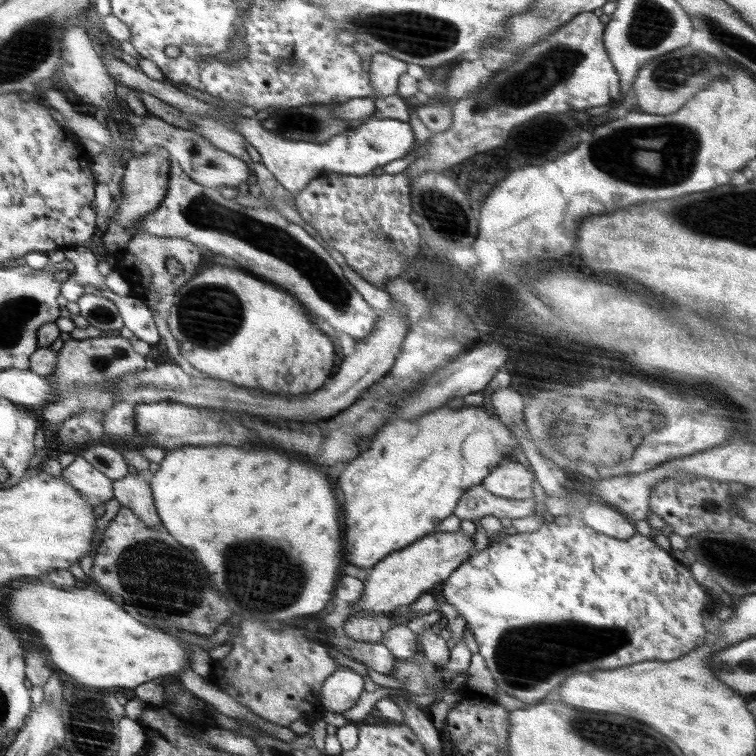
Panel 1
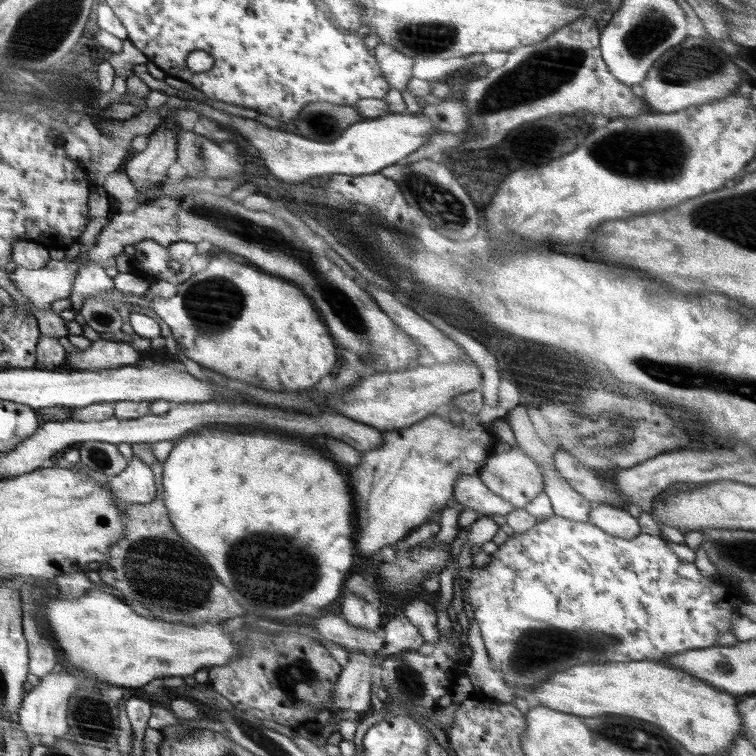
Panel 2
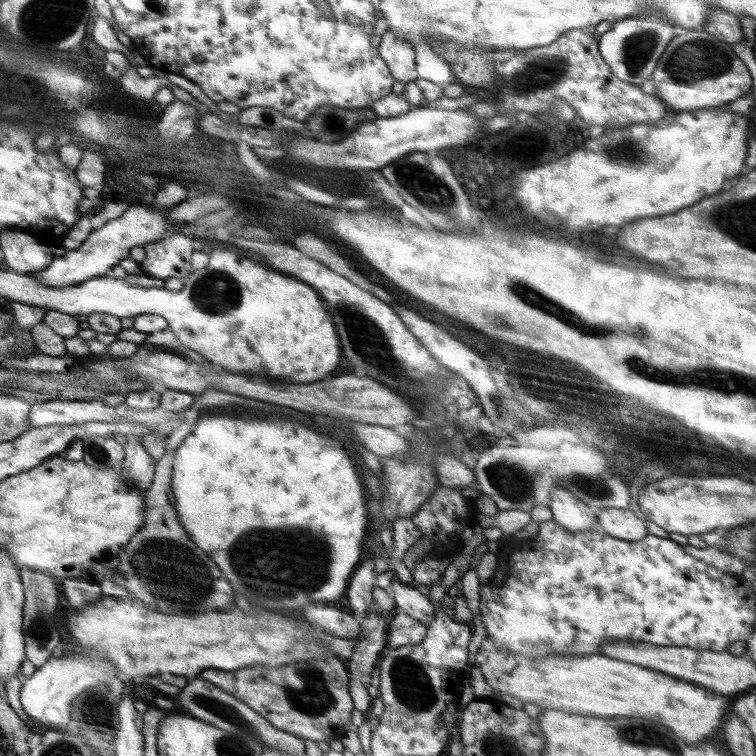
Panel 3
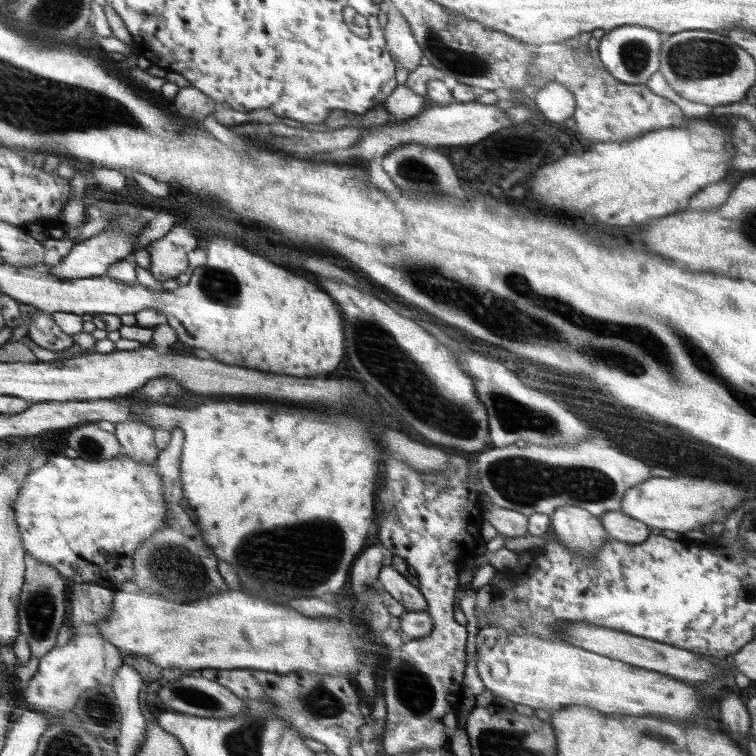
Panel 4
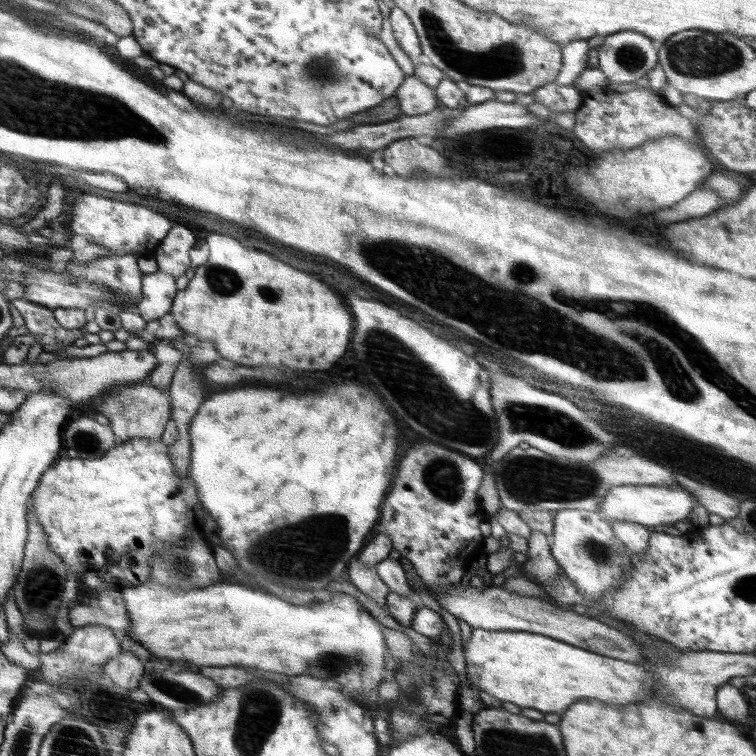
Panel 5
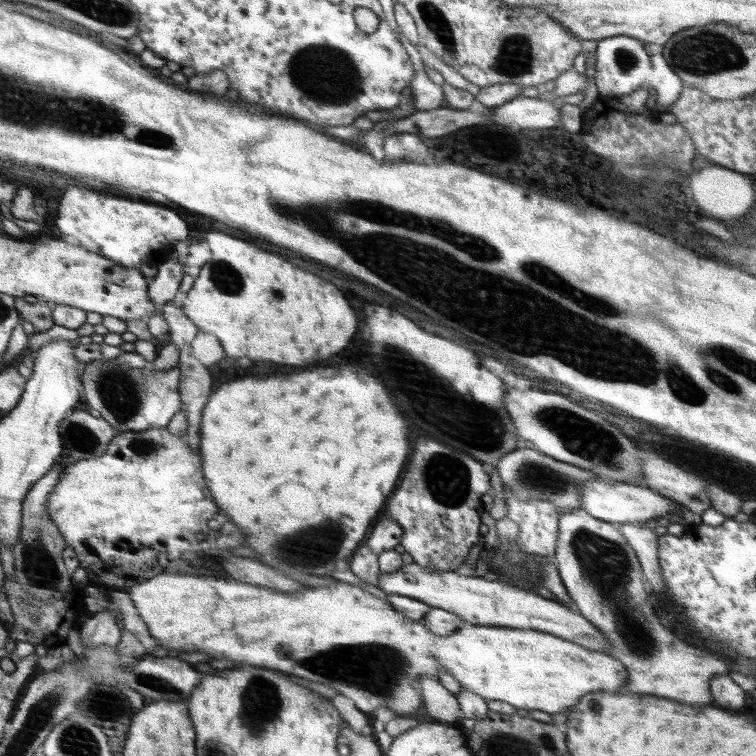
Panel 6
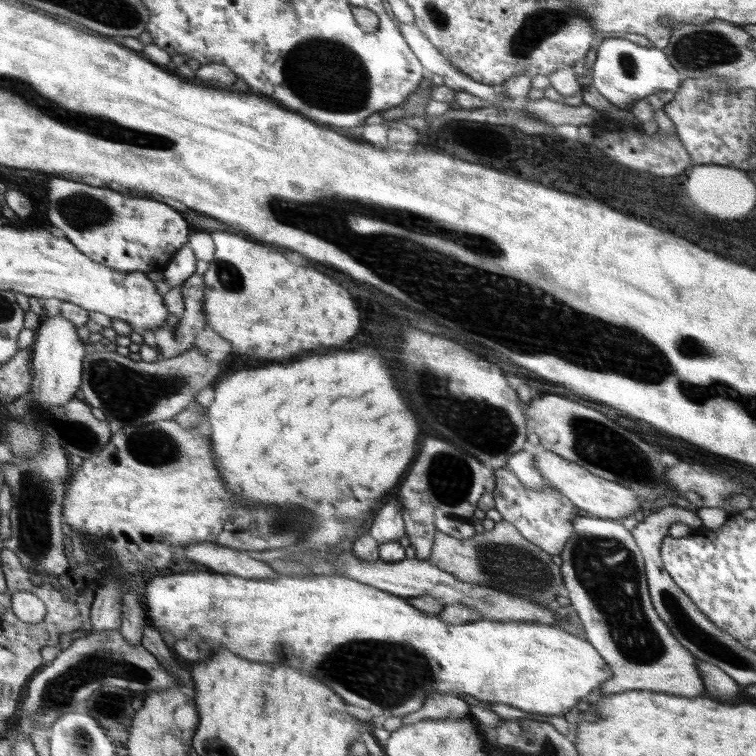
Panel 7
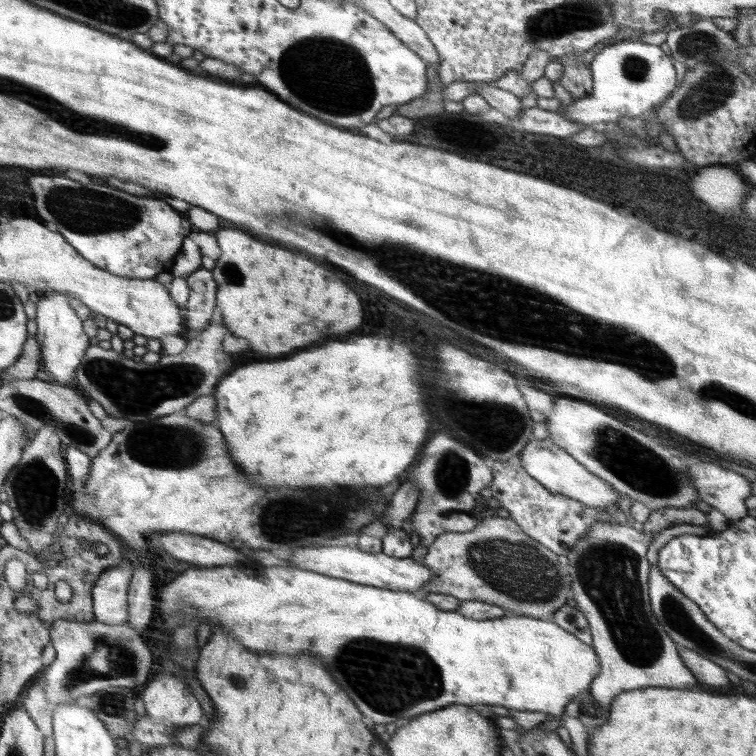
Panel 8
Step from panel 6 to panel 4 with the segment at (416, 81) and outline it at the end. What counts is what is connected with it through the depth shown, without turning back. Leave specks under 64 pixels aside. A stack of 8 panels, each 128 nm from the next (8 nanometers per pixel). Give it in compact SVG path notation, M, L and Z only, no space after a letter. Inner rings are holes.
M405 84L397 86L388 99L383 102L384 108L391 114L393 121L404 121L416 116L431 106L426 96L414 93Z

